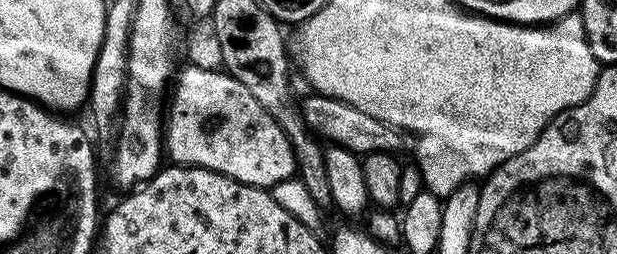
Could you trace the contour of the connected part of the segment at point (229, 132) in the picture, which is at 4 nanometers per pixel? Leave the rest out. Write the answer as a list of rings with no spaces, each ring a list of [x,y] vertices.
[[[186,65],[178,69],[172,83],[173,103],[163,118],[163,150],[170,163],[179,166],[198,166],[211,172],[219,172],[231,180],[239,180],[248,186],[257,186],[260,190],[269,190],[289,177],[296,175],[297,164],[295,152],[292,151],[291,140],[283,129],[251,96],[239,80],[226,73],[224,69],[208,70],[207,68]]]

